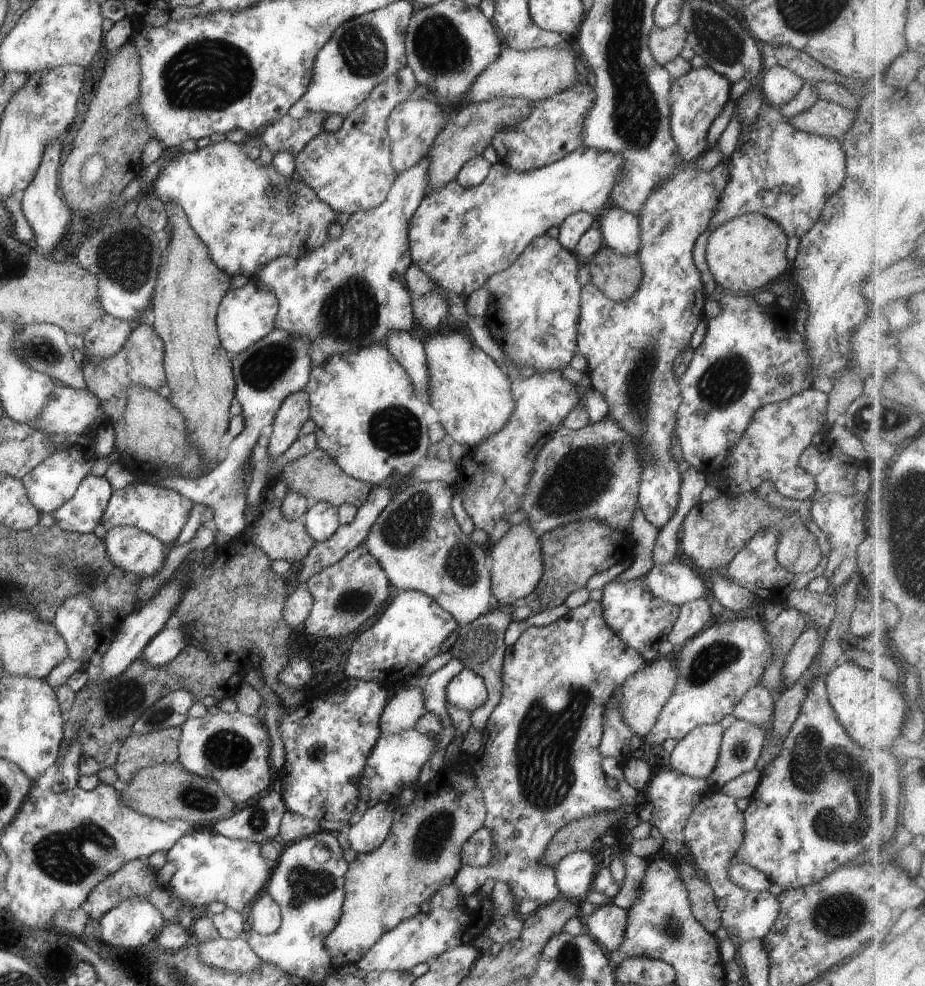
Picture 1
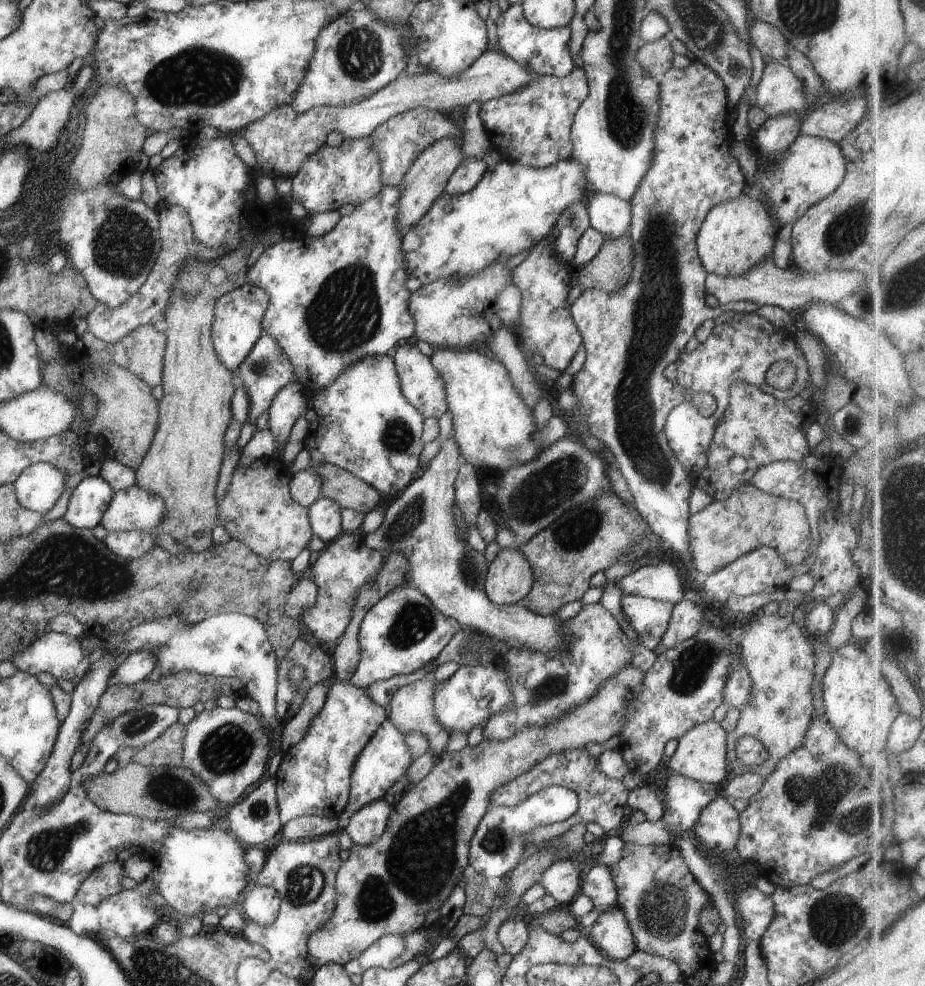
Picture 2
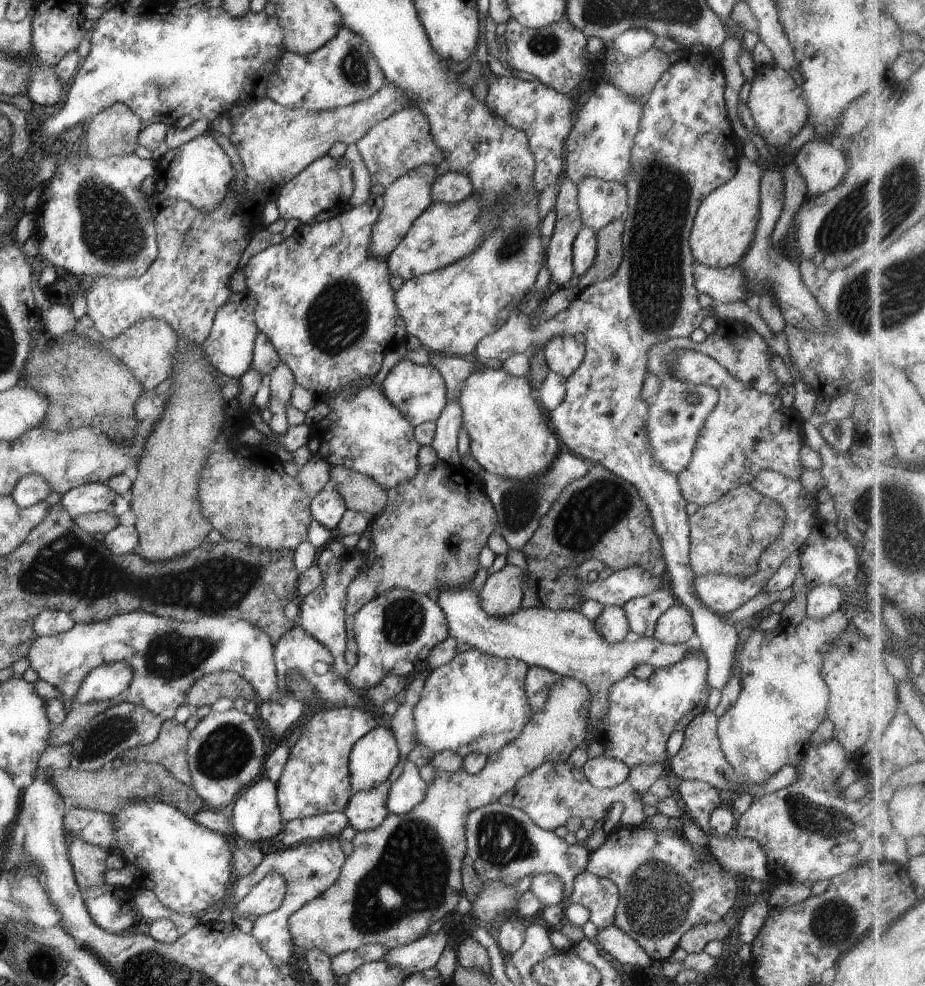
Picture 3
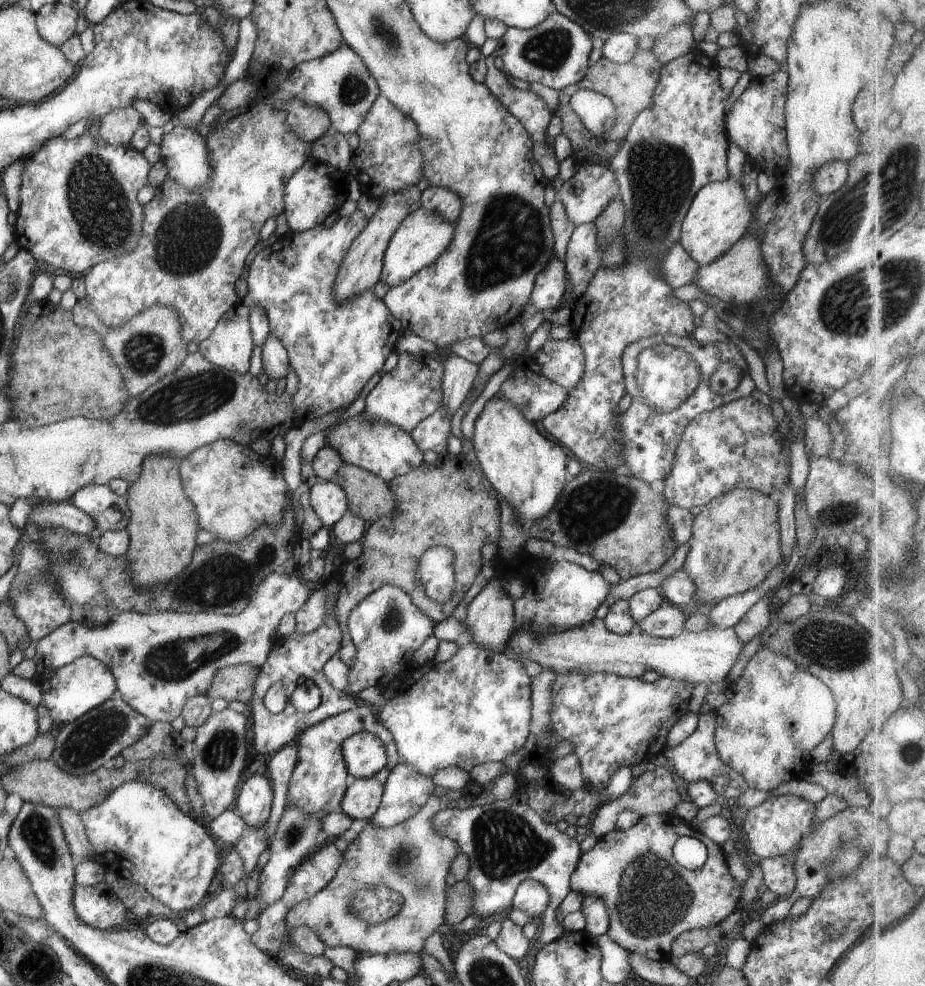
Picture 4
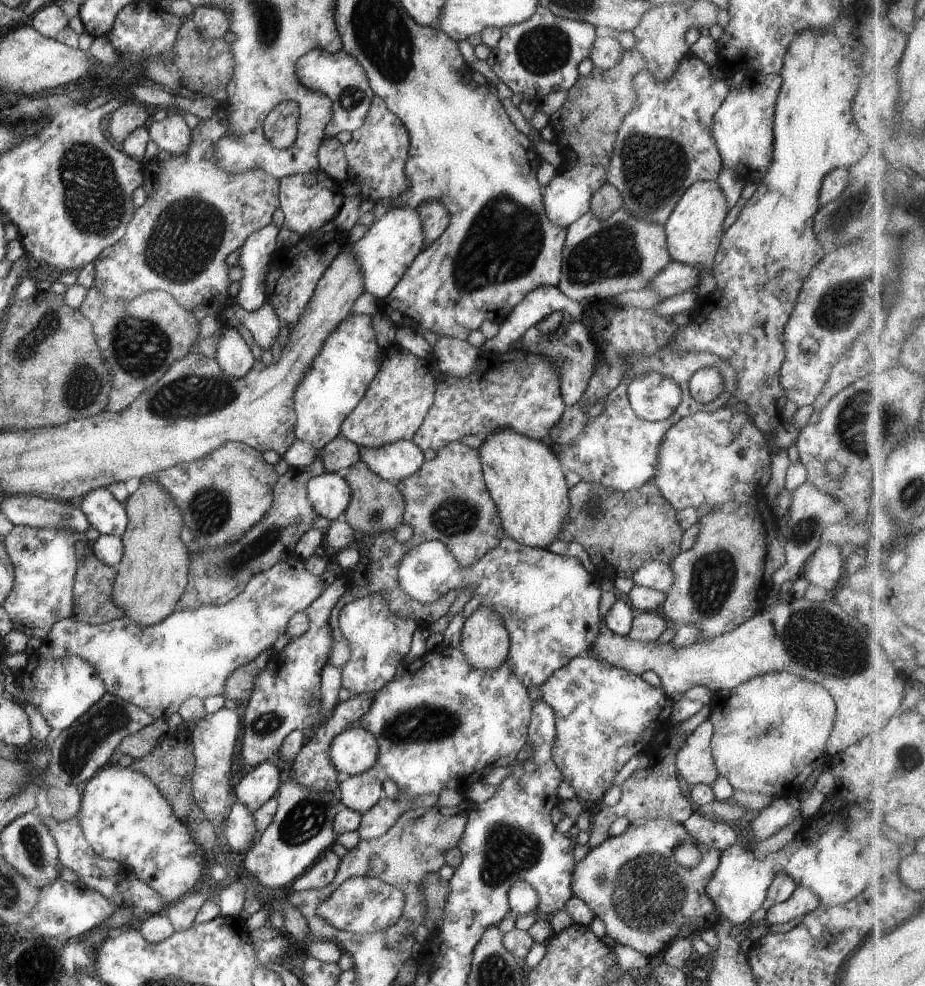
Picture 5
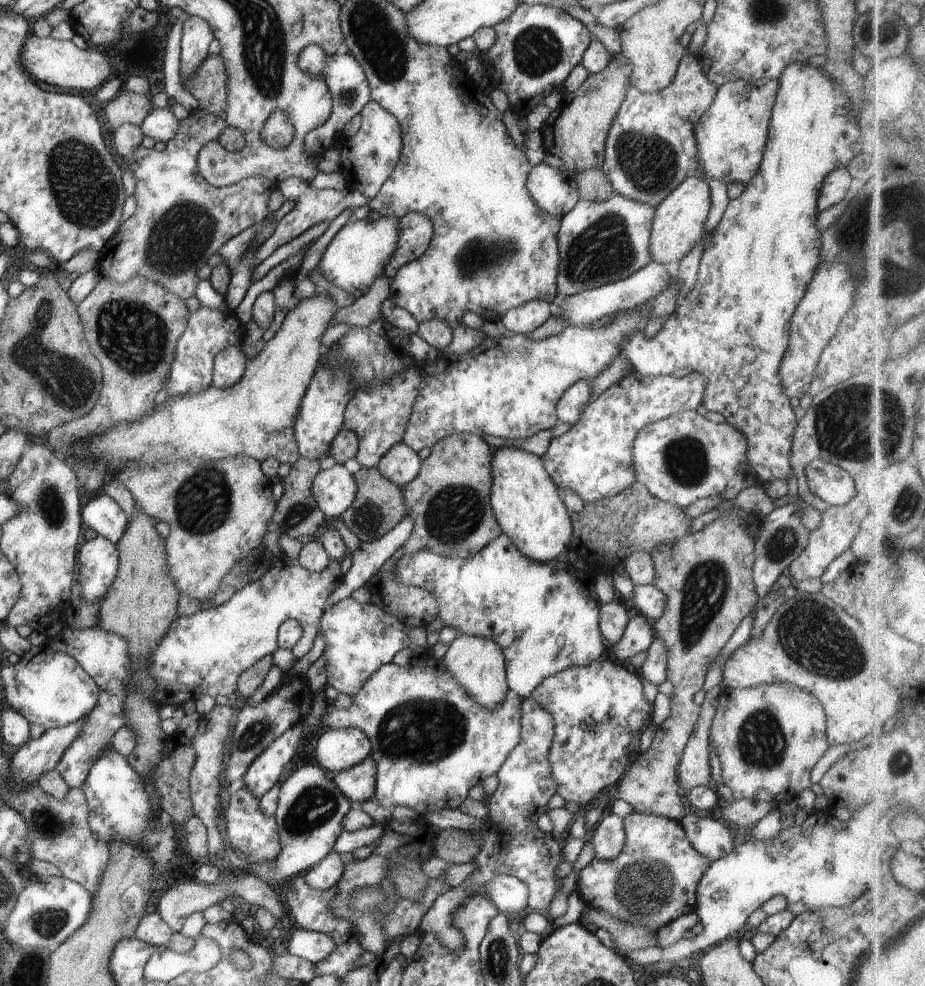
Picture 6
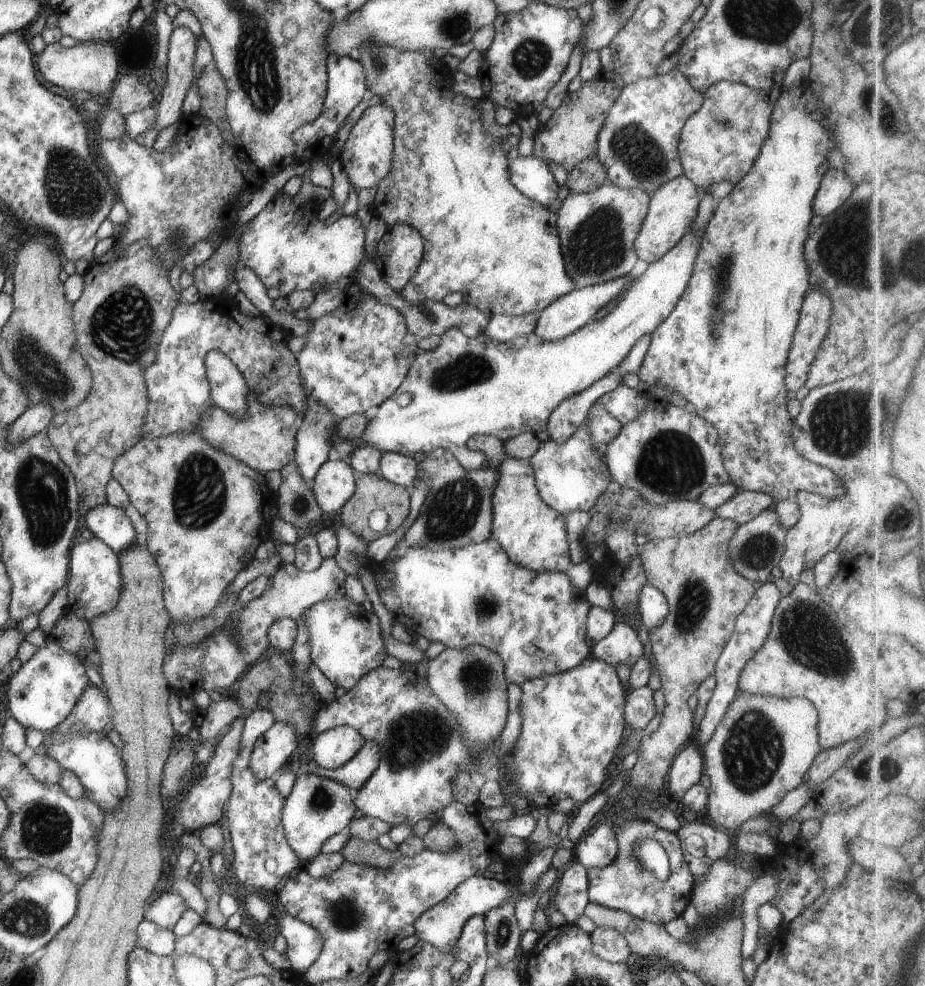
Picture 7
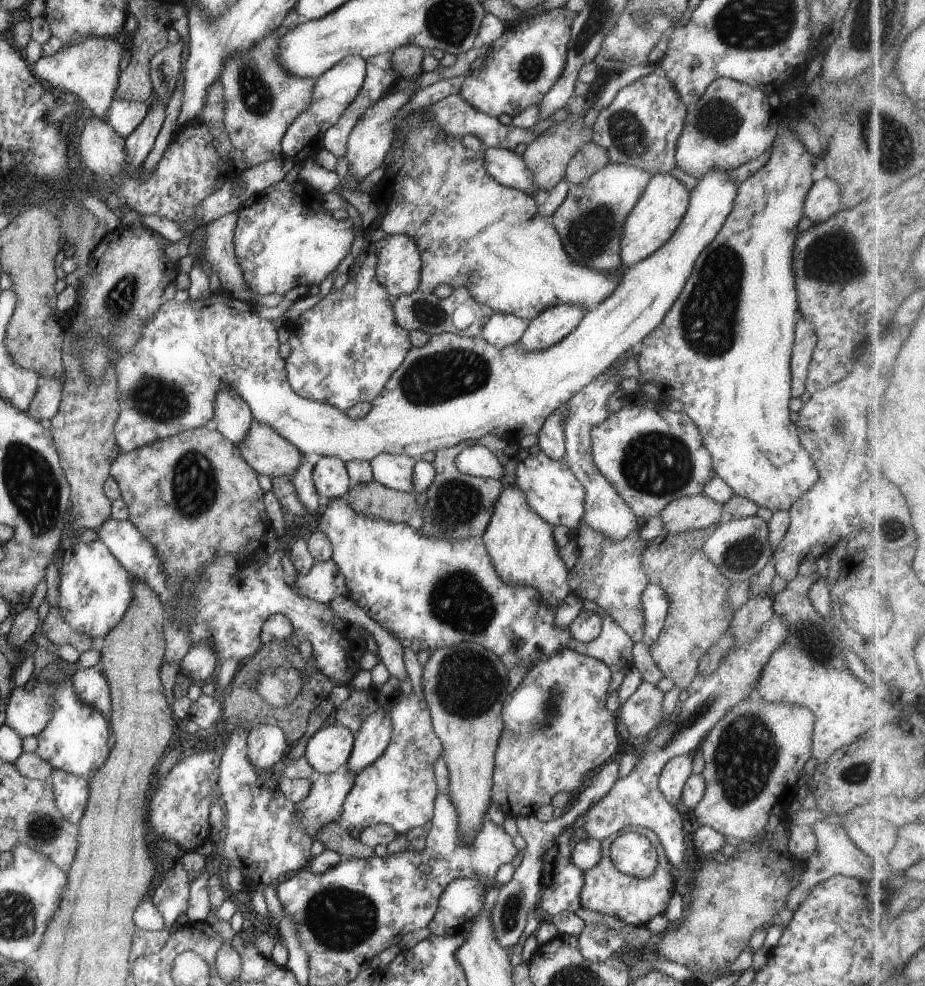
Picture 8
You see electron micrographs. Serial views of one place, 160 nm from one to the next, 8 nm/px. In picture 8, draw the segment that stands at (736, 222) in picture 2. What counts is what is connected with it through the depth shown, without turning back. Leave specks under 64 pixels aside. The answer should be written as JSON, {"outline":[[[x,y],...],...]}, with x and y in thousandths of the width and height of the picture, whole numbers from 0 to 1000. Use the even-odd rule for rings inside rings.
{"outline":[[[722,176],[704,178],[692,203],[679,218],[671,239],[671,261],[676,272],[684,271],[689,266],[707,258],[719,245],[724,243],[742,217],[746,196],[739,186]]]}

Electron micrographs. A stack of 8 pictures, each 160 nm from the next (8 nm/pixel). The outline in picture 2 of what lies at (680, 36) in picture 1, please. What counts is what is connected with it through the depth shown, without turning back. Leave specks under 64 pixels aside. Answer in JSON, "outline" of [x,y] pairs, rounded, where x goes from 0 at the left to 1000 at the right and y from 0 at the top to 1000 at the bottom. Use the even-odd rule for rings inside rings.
{"outline":[[[724,37],[717,38],[695,45],[688,53],[688,61],[692,69],[696,69],[696,73],[705,77],[709,83],[714,83],[715,78],[728,67],[729,53],[726,53],[724,42]]]}

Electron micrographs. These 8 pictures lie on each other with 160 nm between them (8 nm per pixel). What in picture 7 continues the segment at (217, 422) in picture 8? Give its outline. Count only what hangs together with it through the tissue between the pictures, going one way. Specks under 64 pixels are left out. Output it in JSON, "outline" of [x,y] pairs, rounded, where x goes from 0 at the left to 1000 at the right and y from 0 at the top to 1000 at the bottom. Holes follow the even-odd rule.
{"outline":[[[228,355],[222,361],[222,369],[230,410],[246,417],[248,421],[263,423],[268,414],[264,380],[237,355]]]}

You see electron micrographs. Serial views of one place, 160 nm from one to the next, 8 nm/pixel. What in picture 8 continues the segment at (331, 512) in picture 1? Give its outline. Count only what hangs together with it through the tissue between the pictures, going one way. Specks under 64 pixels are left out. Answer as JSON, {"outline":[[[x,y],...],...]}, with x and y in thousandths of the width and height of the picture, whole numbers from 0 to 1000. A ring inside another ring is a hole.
{"outline":[[[363,463],[346,465],[339,472],[338,486],[349,509],[374,505],[381,494],[373,469]]]}

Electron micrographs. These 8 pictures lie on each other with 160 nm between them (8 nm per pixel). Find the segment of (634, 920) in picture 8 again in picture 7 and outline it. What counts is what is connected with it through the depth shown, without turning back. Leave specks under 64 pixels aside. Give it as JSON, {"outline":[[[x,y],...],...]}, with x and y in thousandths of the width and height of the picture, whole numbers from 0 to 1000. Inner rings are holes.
{"outline":[[[679,831],[666,840],[668,868],[662,876],[653,880],[635,880],[636,911],[644,916],[664,923],[675,924],[685,931],[719,938],[735,930],[747,915],[747,907],[751,900],[750,888],[739,871],[732,845],[709,838],[698,831]],[[694,851],[705,851],[715,856],[723,868],[723,887],[720,892],[711,892],[705,883],[696,880],[689,871],[686,857]]]}

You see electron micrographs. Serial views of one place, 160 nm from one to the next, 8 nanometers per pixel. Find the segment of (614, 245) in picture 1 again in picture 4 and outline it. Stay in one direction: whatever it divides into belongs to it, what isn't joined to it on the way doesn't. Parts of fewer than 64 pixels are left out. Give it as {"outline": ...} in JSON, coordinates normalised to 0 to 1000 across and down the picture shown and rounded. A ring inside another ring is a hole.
{"outline":[[[627,165],[621,178],[609,185],[603,201],[609,205],[615,223],[624,230],[642,226],[657,206],[669,200],[670,194],[659,169]]]}

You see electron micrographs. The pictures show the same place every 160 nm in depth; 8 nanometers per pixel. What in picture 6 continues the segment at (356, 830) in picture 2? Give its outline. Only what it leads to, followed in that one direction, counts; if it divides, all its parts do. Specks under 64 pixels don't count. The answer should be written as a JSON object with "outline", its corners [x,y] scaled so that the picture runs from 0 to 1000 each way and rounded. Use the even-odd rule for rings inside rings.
{"outline":[[[398,768],[385,777],[364,784],[360,792],[381,817],[389,817],[405,807],[406,784],[406,774]]]}

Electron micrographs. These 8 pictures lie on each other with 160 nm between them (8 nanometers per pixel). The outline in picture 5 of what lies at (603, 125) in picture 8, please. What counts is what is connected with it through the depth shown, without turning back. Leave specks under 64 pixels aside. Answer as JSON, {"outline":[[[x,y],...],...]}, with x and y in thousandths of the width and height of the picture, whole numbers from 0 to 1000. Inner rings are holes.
{"outline":[[[748,55],[739,57],[733,64],[731,71],[720,81],[712,82],[709,78],[698,69],[692,72],[684,81],[686,92],[689,93],[689,108],[685,109],[672,123],[670,132],[667,136],[664,152],[661,156],[659,166],[656,168],[656,185],[665,189],[672,198],[674,209],[681,217],[688,222],[696,222],[697,224],[718,229],[722,220],[726,217],[729,210],[735,205],[736,199],[746,191],[751,185],[755,184],[774,184],[778,172],[782,170],[782,164],[771,137],[771,118],[773,114],[781,108],[783,101],[788,94],[788,89],[783,82],[774,80],[769,72],[769,68],[762,65],[760,61],[751,58]]]}

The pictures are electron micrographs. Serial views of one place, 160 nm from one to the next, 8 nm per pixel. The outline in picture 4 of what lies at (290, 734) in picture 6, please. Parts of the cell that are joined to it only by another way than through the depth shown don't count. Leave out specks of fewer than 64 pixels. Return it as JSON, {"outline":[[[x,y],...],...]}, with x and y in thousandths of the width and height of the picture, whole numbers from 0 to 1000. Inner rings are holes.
{"outline":[[[288,785],[268,789],[255,808],[253,824],[268,839],[283,841],[293,825],[295,801]]]}

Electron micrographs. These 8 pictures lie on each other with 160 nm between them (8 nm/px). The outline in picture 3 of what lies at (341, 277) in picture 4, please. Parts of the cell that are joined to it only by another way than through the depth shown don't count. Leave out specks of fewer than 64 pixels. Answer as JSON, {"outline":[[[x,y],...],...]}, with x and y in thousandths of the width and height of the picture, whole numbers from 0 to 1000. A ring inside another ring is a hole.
{"outline":[[[454,167],[438,174],[416,193],[413,197],[416,203],[415,209],[401,233],[399,257],[404,263],[417,263],[445,231],[448,224],[468,206],[466,189],[474,178],[471,168]]]}

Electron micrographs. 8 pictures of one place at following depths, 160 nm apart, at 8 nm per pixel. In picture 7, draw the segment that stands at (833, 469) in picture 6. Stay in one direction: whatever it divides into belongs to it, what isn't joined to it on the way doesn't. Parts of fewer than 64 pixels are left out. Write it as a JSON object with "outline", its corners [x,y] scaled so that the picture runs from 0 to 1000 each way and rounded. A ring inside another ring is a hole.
{"outline":[[[865,86],[844,92],[843,98],[839,101],[839,105],[837,105],[834,112],[832,124],[834,127],[829,141],[824,147],[823,153],[819,155],[811,174],[798,187],[792,189],[791,195],[788,195],[783,201],[775,204],[772,219],[758,241],[755,260],[752,261],[744,290],[739,298],[735,301],[735,304],[731,307],[731,310],[726,313],[726,316],[722,319],[722,323],[703,339],[704,348],[689,378],[696,391],[709,388],[717,394],[729,396],[739,402],[744,408],[747,408],[751,412],[752,420],[762,424],[775,434],[779,449],[782,450],[782,468],[790,483],[790,489],[797,493],[798,498],[817,498],[834,501],[838,505],[837,511],[845,506],[861,505],[863,498],[874,498],[881,502],[904,506],[914,501],[911,487],[906,482],[903,482],[895,474],[890,474],[889,472],[883,472],[878,468],[871,467],[858,456],[857,442],[855,441],[857,426],[850,414],[850,410],[852,410],[850,400],[852,400],[852,397],[848,387],[849,369],[858,336],[862,332],[864,316],[869,301],[878,291],[869,248],[871,242],[878,236],[876,223],[881,218],[879,216],[879,203],[889,180],[898,170],[895,164],[895,155],[905,148],[904,137],[894,128],[890,103],[885,102],[881,93],[876,93],[874,89]]]}

